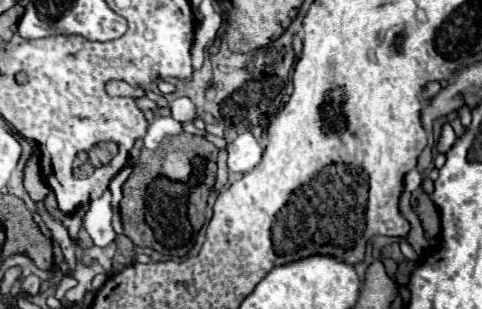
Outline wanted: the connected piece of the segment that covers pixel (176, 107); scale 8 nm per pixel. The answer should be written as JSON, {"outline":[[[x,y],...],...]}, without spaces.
{"outline":[[[175,98],[173,102],[169,102],[169,110],[171,110],[171,116],[179,122],[197,118],[197,108],[189,98]]]}

